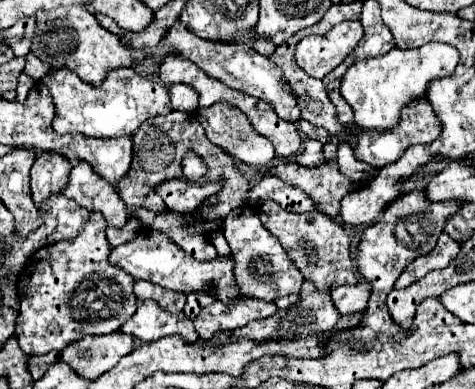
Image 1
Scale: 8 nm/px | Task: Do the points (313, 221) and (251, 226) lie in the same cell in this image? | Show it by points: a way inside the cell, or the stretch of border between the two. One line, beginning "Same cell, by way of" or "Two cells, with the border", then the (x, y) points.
Two cells, with the border (257, 209), (260, 220), (266, 227), (266, 230), (271, 232), (282, 243), (286, 254), (301, 270), (305, 279)

